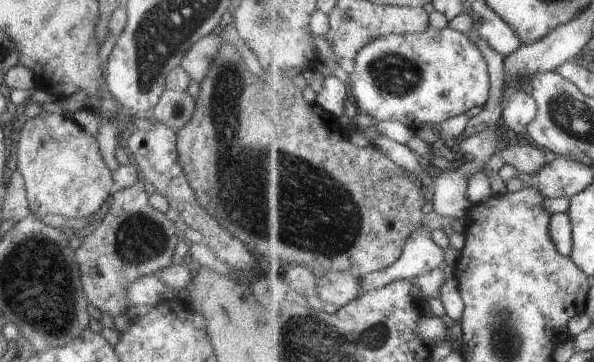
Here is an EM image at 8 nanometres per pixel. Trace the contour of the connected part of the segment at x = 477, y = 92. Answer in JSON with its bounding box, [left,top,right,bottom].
[349,26,492,131]

